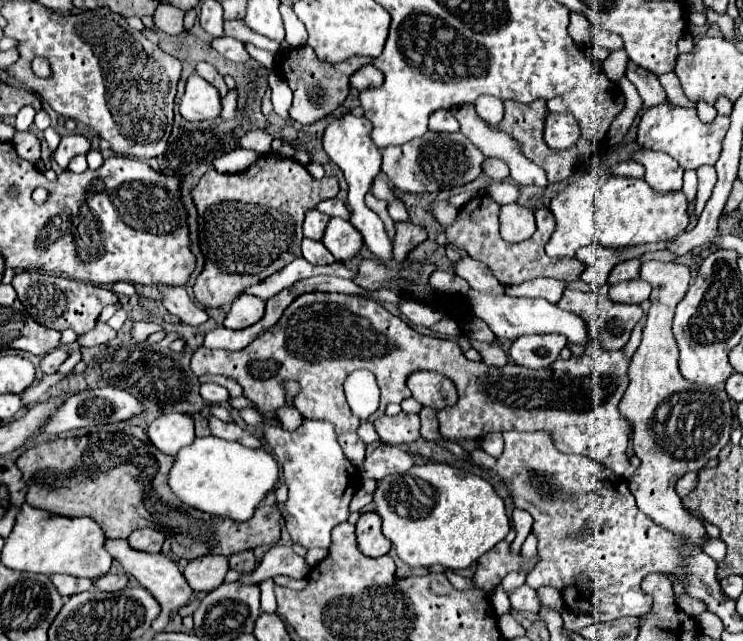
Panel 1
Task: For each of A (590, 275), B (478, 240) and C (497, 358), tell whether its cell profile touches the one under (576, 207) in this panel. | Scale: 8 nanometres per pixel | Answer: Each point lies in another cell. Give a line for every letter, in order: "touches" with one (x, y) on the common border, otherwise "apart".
A: touches (580, 248)
B: touches (550, 238)
C: apart

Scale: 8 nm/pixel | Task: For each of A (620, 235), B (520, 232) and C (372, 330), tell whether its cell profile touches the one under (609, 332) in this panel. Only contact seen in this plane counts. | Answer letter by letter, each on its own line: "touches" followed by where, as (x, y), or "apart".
A: apart
B: apart
C: touches (611, 349)

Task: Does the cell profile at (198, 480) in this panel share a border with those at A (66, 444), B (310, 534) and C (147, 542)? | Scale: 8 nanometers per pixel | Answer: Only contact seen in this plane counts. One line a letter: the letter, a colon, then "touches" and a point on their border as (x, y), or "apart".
A: touches (197, 509)
B: touches (278, 466)
C: apart

